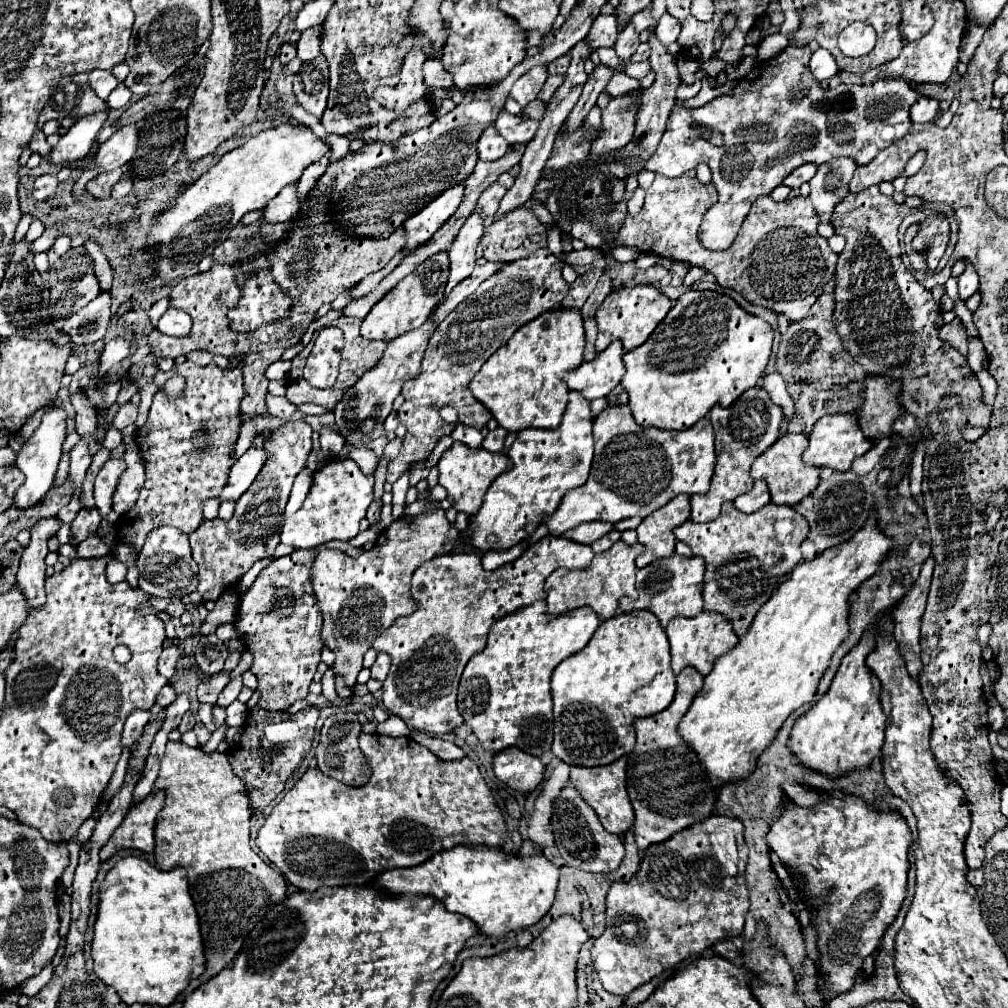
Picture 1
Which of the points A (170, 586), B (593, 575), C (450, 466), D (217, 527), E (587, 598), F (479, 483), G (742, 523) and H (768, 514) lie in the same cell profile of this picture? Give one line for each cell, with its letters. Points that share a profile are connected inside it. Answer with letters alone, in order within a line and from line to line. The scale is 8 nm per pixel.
A
B E
C F
D
G H

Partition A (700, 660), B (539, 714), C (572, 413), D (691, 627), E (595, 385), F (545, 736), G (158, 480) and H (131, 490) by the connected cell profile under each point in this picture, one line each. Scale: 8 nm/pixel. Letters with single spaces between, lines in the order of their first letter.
A D
B F
C
E
G
H

